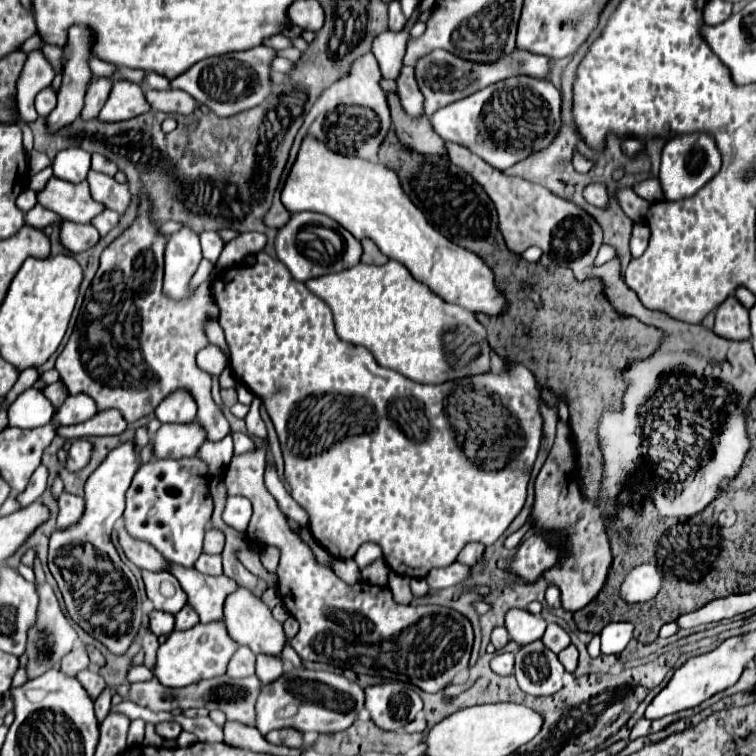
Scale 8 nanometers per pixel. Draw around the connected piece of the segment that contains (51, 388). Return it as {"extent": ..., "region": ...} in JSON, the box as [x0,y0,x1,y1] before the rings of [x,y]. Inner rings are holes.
{"extent":[44,381,68,409],"region":[[[58,381],[58,383],[48,385],[48,387],[44,389],[44,395],[46,395],[46,397],[52,401],[52,405],[58,409],[58,407],[64,403],[64,399],[68,397],[68,391],[66,391],[64,383],[62,383],[62,381]]]}

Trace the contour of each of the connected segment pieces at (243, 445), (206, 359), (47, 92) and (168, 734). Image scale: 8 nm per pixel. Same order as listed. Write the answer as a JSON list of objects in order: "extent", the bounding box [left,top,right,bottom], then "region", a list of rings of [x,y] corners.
[{"extent":[232,431,256,455],"region":[[[232,431],[232,439],[234,439],[234,453],[240,455],[240,453],[246,453],[246,451],[252,451],[256,445],[252,443],[252,439],[244,433],[236,433]]]},{"extent":[196,345,226,375],"region":[[[208,345],[198,353],[196,363],[208,375],[220,375],[222,369],[226,367],[226,355],[216,345]]]},{"extent":[36,87,56,117],"region":[[[50,87],[42,89],[36,95],[36,111],[38,111],[38,115],[40,117],[46,117],[54,107],[56,107],[56,93]]]},{"extent":[156,721,182,739],"region":[[[166,721],[166,723],[156,725],[156,733],[160,737],[164,737],[164,739],[176,739],[180,735],[180,731],[182,731],[182,727],[178,723],[174,723],[174,721]]]}]

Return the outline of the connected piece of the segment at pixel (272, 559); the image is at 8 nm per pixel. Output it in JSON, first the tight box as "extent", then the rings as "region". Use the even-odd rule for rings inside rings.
{"extent":[260,549,278,571],"region":[[[264,549],[260,553],[260,561],[262,565],[266,567],[266,571],[276,571],[276,565],[278,565],[278,549]]]}

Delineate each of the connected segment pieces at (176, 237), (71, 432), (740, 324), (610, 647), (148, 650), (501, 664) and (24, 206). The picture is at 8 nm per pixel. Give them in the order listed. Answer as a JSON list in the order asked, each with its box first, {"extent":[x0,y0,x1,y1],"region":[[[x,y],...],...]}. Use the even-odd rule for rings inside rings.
[{"extent":[164,227,202,298],"region":[[[182,227],[180,231],[172,233],[164,249],[164,294],[170,298],[189,298],[194,290],[189,288],[188,283],[190,277],[196,273],[200,261],[202,261],[202,249],[200,249],[200,241],[196,239],[196,233],[188,227]]]},{"extent":[58,409,126,439],"region":[[[116,409],[96,413],[90,421],[70,427],[60,427],[58,435],[66,439],[78,439],[78,437],[92,437],[92,435],[120,435],[126,429],[126,421]]]},{"extent":[714,297,750,341],"region":[[[728,297],[728,299],[716,309],[714,333],[720,335],[720,337],[726,337],[726,339],[730,339],[730,341],[750,339],[748,309],[742,307],[736,297]]]},{"extent":[600,623,634,655],"region":[[[610,623],[608,627],[604,627],[604,631],[600,633],[602,653],[616,655],[616,653],[624,651],[628,641],[632,639],[632,631],[634,631],[632,623]]]},{"extent":[138,627,158,669],"region":[[[142,627],[142,631],[138,631],[138,637],[140,637],[142,649],[144,649],[144,653],[146,653],[144,665],[146,665],[148,669],[152,669],[152,665],[154,665],[154,655],[156,655],[156,649],[158,649],[158,637],[156,637],[150,629],[146,629],[146,627]]]},{"extent":[492,653,514,677],"region":[[[496,653],[492,659],[492,671],[500,677],[512,675],[514,671],[514,655],[512,653]]]},{"extent":[16,189,36,213],"region":[[[24,189],[24,191],[18,195],[16,205],[18,205],[18,209],[24,211],[24,213],[30,211],[30,209],[36,205],[36,193],[34,193],[32,189]]]}]

